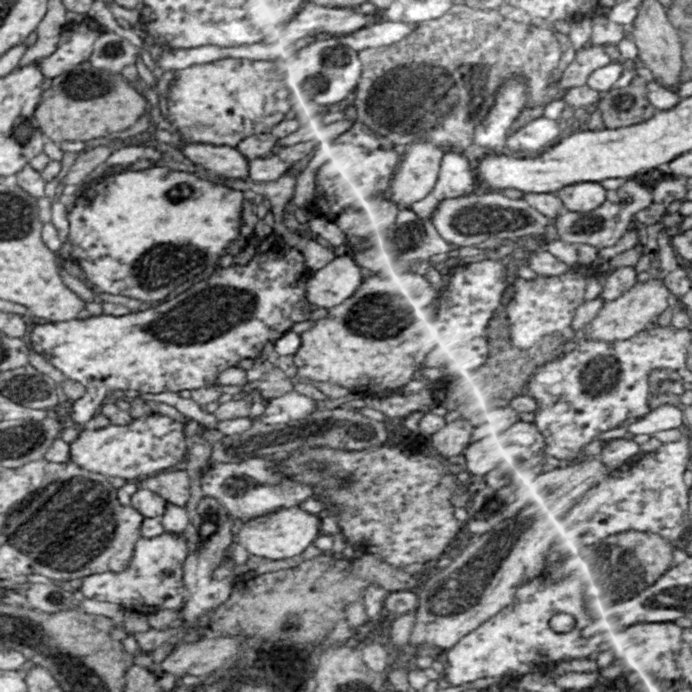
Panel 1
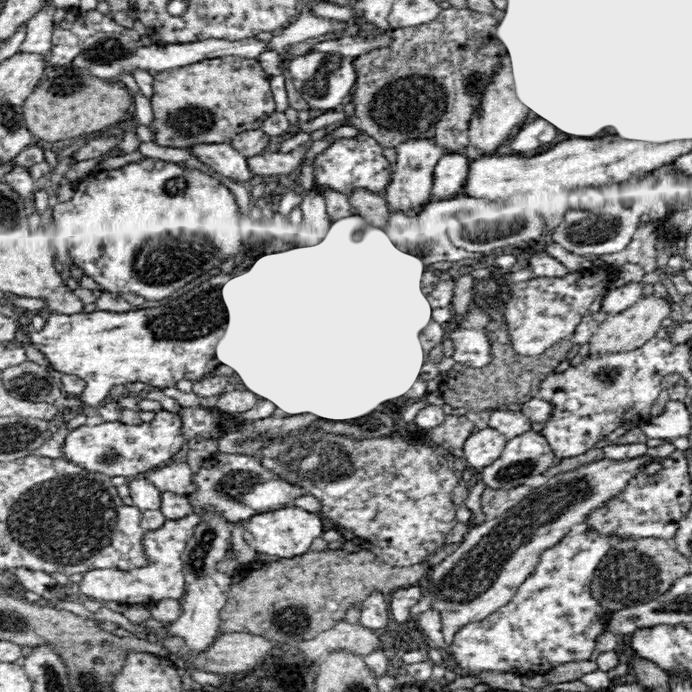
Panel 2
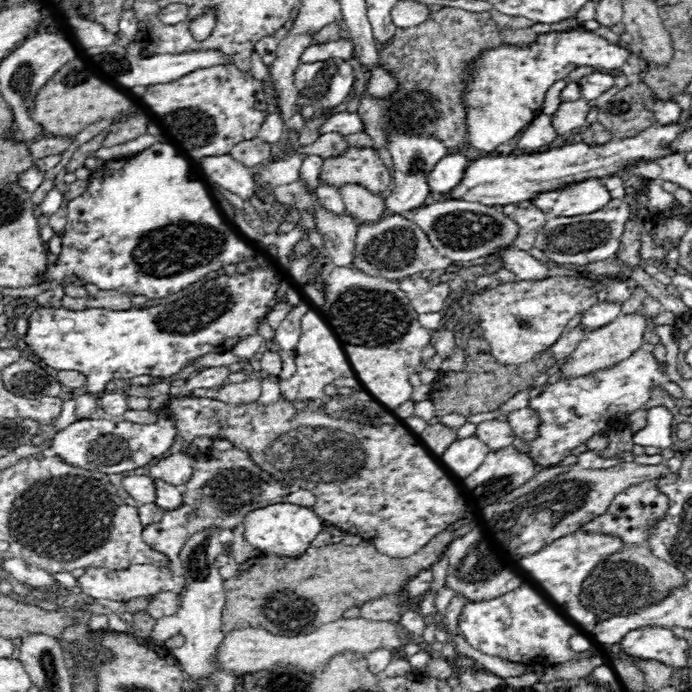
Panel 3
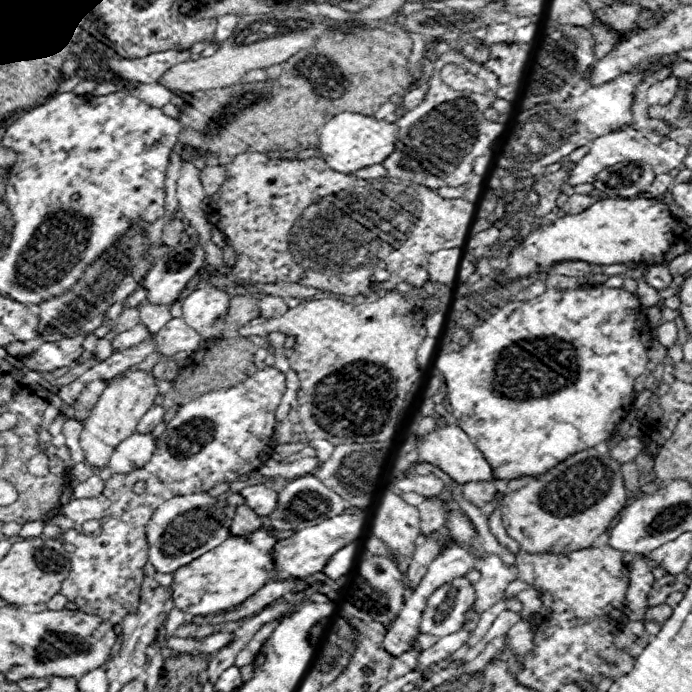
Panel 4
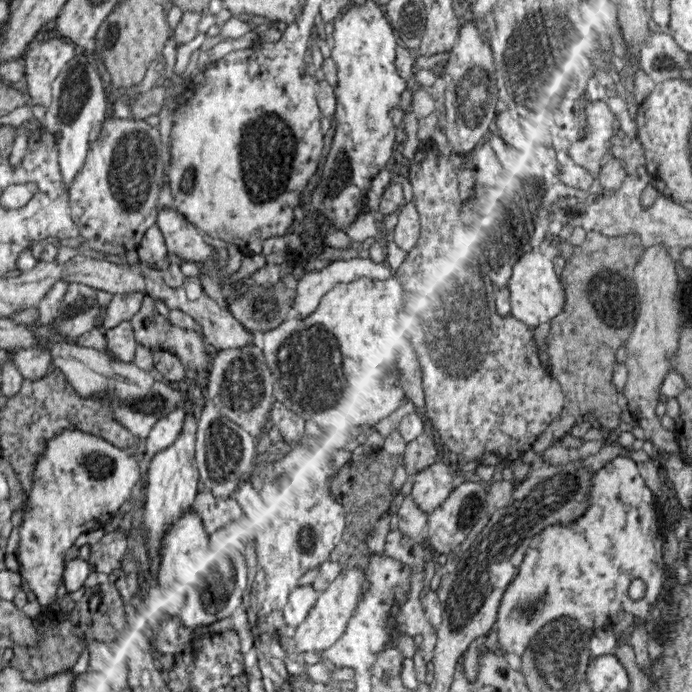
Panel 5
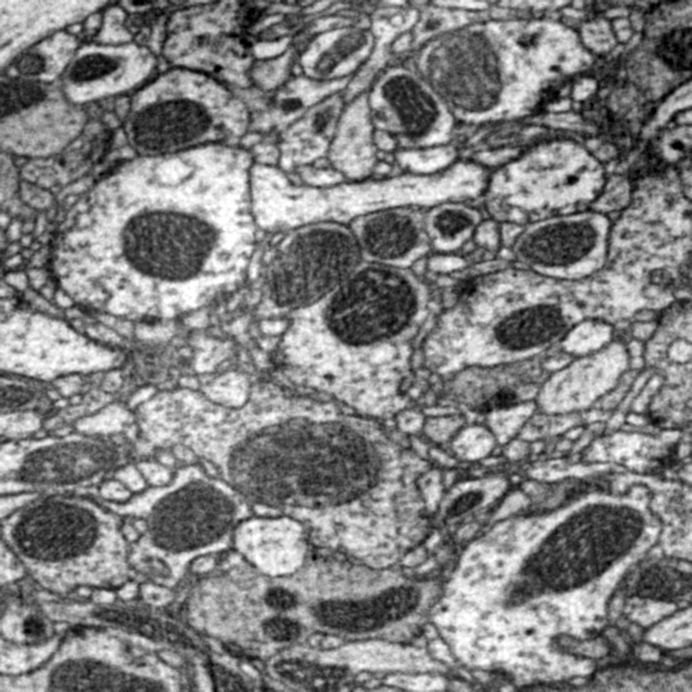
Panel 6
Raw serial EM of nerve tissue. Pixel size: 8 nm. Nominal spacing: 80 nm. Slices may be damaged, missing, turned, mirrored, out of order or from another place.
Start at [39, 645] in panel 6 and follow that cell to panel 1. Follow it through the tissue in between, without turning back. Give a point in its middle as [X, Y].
[1, 691]

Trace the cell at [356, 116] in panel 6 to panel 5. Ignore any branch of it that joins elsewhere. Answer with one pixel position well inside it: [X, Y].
[156, 333]

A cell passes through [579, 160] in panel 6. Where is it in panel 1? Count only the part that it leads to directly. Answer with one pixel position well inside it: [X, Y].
[581, 197]

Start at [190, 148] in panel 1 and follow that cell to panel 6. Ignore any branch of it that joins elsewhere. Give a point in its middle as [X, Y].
[278, 206]

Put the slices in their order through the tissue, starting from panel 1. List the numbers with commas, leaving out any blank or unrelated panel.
1, 2, 3, 5, 4, 6

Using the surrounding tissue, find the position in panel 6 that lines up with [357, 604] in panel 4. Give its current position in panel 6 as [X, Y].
[416, 89]

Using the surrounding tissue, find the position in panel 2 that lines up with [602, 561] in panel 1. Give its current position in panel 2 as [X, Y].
[612, 566]

